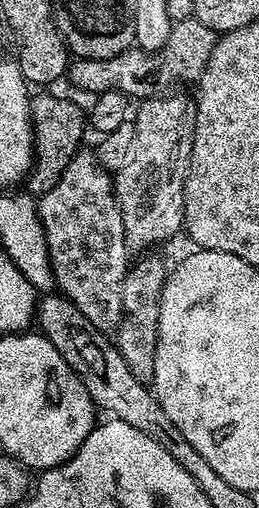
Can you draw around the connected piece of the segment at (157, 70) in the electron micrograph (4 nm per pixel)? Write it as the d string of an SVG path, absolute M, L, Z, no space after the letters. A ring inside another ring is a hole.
M195 16L172 23L170 40L160 50L151 52L139 48L129 48L118 52L118 56L110 56L102 60L93 58L76 58L69 65L67 81L72 81L88 96L102 92L117 90L127 94L129 99L143 100L159 96L171 91L179 82L199 83L202 72L206 68L206 60L210 60L210 52L214 52L217 31L206 28Z

